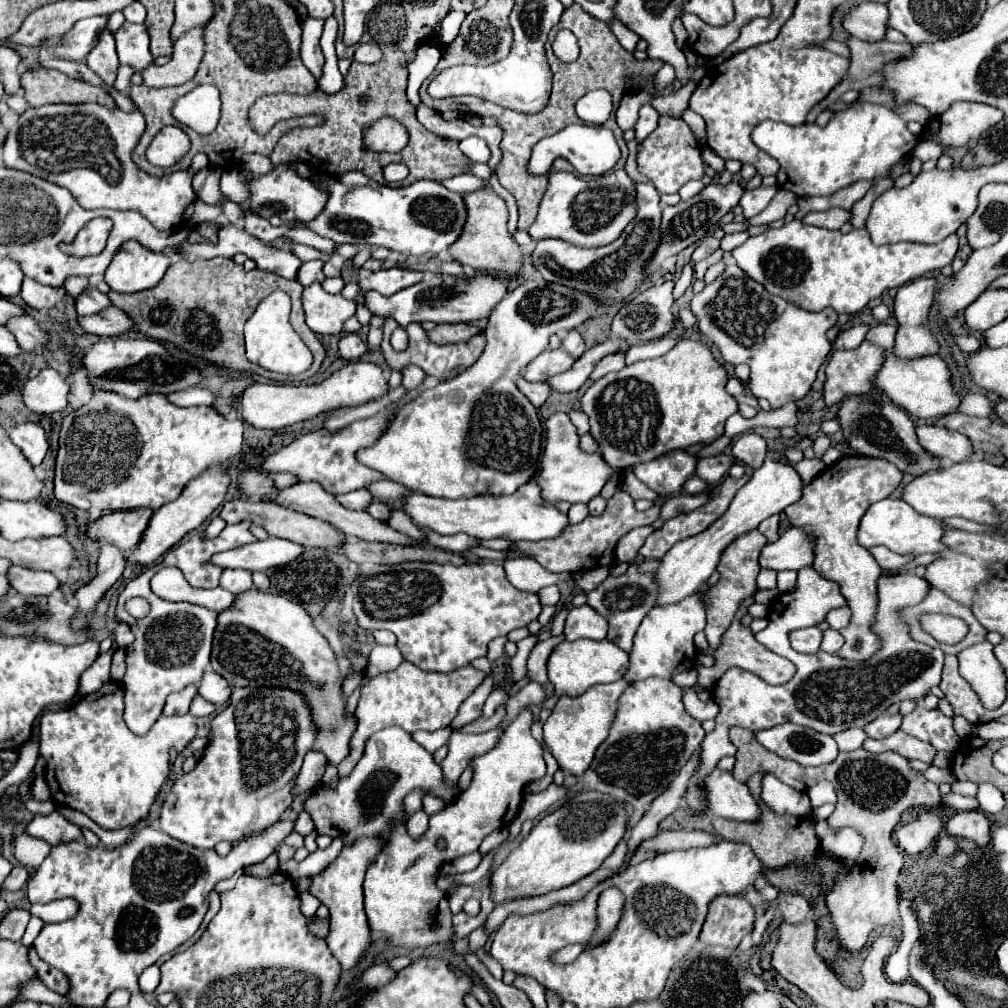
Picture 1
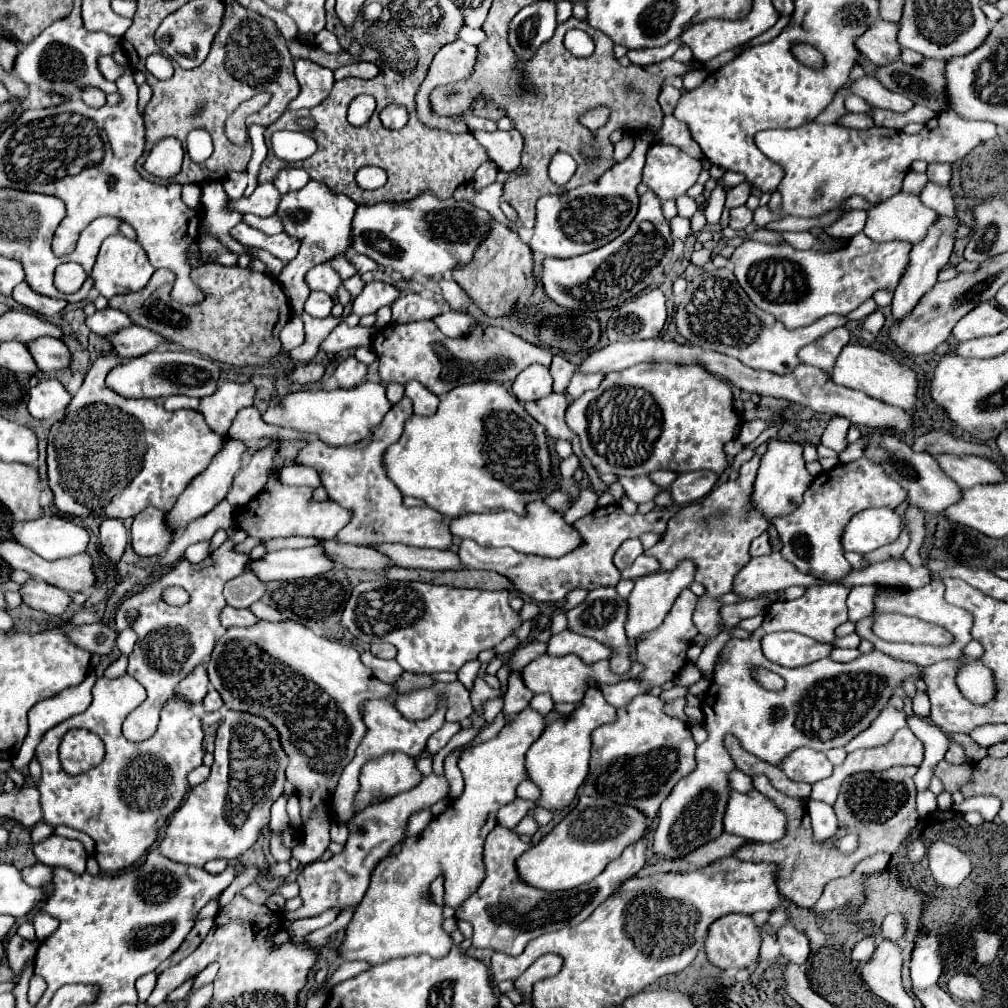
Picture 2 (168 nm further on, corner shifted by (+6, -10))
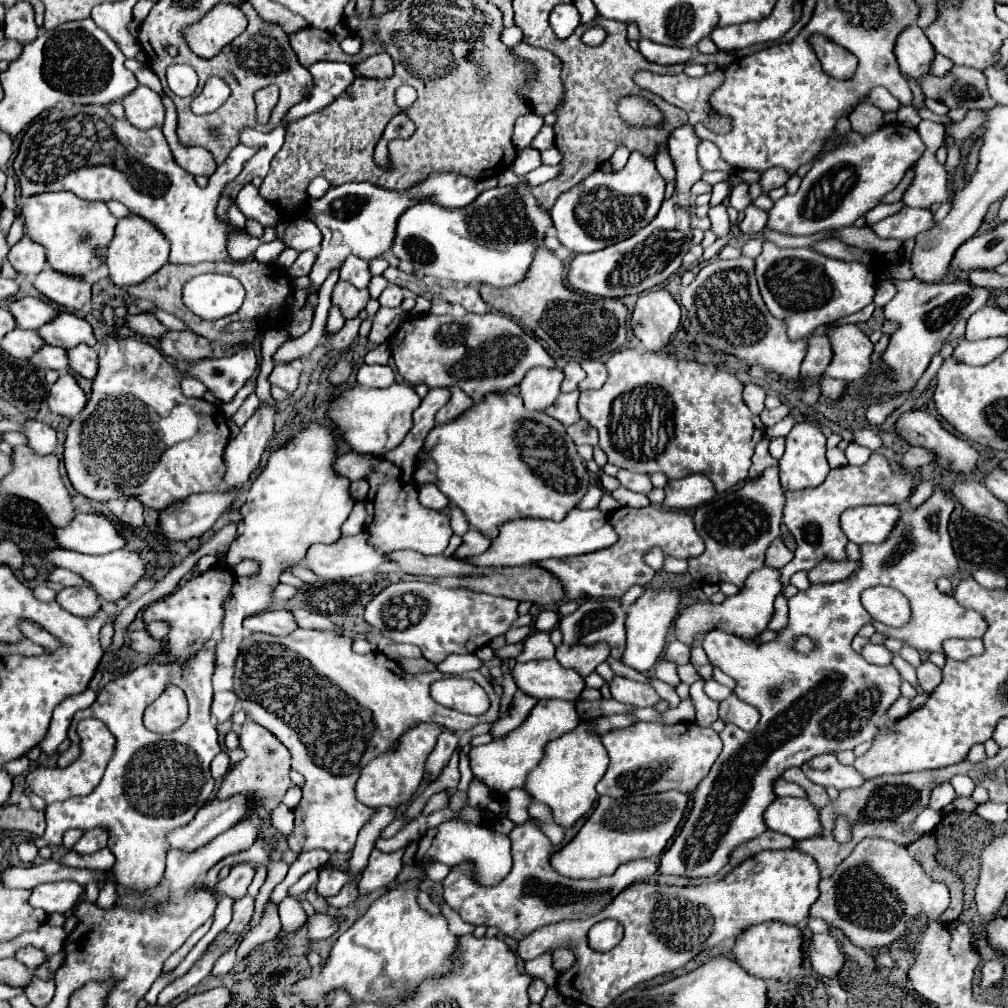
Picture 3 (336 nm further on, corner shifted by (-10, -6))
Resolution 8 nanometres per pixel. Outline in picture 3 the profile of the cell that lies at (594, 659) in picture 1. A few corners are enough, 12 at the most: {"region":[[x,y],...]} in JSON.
{"region":[[556,659],[516,663],[518,689],[576,701],[584,679]]}

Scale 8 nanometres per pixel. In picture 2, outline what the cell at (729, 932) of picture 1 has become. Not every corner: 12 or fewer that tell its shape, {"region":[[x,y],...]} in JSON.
{"region":[[750,915],[708,929],[706,955],[720,969],[750,967],[760,931]]}

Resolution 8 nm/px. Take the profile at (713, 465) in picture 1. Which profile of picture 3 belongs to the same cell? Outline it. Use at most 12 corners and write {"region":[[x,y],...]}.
{"region":[[704,475],[672,479],[664,509],[696,509],[716,491]]}

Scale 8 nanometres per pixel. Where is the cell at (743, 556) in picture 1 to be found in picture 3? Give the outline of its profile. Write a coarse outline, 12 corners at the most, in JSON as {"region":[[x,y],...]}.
{"region":[[778,469],[694,513],[706,543],[688,559],[700,583],[734,583],[764,567],[780,535]]}

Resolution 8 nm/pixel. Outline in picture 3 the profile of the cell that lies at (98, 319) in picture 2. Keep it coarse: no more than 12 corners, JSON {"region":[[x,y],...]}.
{"region":[[128,315],[132,331],[160,339],[168,331],[154,315]]}

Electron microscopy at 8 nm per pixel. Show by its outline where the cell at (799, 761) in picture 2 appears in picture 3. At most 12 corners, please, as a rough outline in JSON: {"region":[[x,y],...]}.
{"region":[[818,755],[800,767],[824,787],[862,787],[864,777],[836,761]]}

